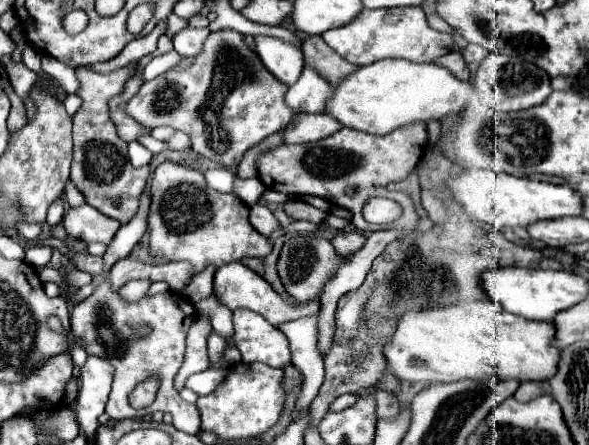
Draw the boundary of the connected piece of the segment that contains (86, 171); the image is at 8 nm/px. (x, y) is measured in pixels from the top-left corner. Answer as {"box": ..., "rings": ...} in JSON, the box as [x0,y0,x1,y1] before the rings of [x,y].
{"box":[71,65,149,225],"rings":[[[137,65],[123,67],[121,71],[111,71],[107,75],[89,71],[85,67],[77,69],[77,79],[81,81],[79,97],[83,99],[81,109],[73,117],[73,163],[71,163],[71,181],[83,193],[85,201],[91,207],[97,207],[103,215],[117,219],[121,225],[127,225],[139,209],[139,195],[145,189],[149,167],[135,169],[127,157],[127,143],[117,137],[115,125],[107,115],[107,101],[123,91],[125,81],[131,77]]]}

